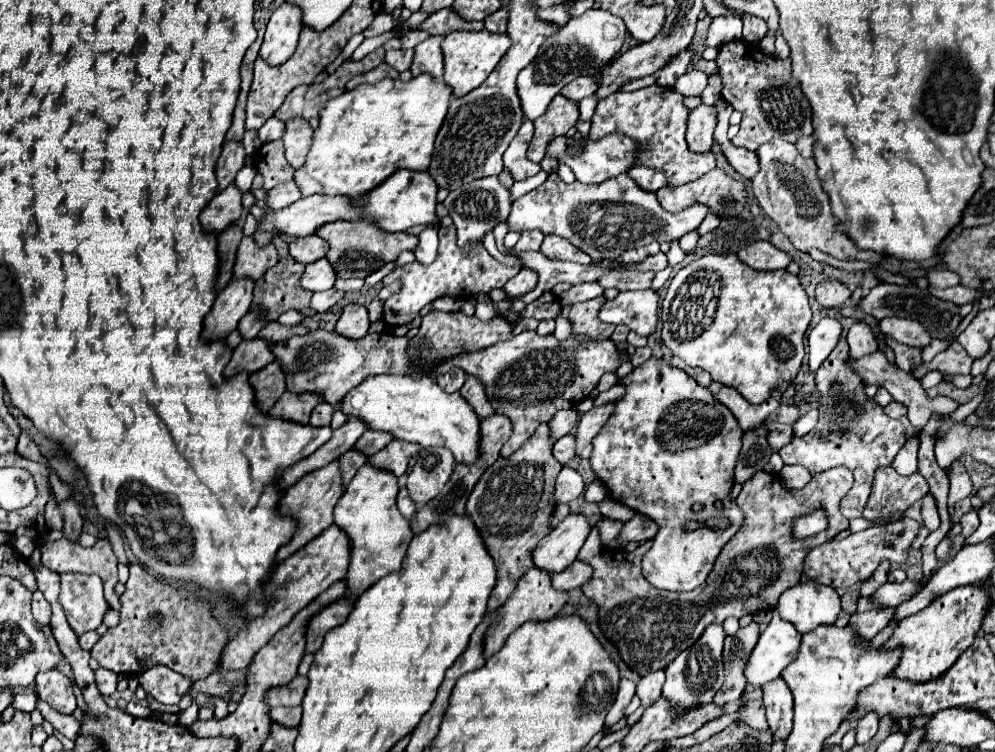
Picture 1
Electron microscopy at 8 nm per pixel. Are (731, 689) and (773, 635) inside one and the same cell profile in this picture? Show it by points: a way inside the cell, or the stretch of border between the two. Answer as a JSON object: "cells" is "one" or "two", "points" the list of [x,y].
{"cells":"two","points":[[747,685],[745,667],[748,665],[749,655],[752,655],[752,650],[756,647],[761,633]]}

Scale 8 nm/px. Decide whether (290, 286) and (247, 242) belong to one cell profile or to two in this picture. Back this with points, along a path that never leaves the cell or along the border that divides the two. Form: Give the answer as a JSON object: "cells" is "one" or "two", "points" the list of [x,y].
{"cells":"two","points":[[256,281],[263,277],[263,275],[270,268],[273,268],[278,263],[279,256],[277,248],[276,246],[274,246],[274,243],[271,243]]}

